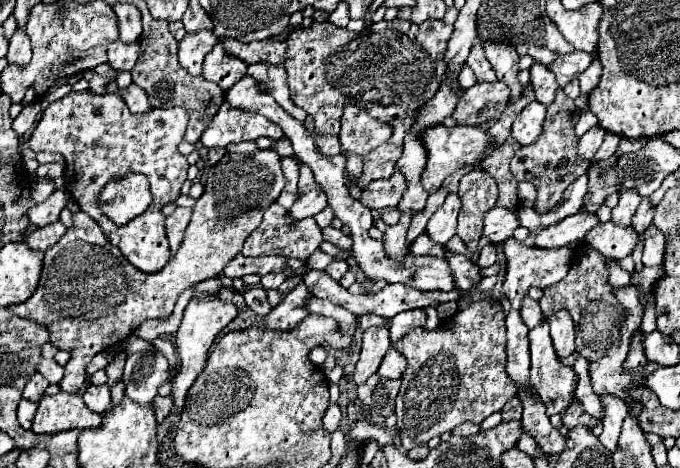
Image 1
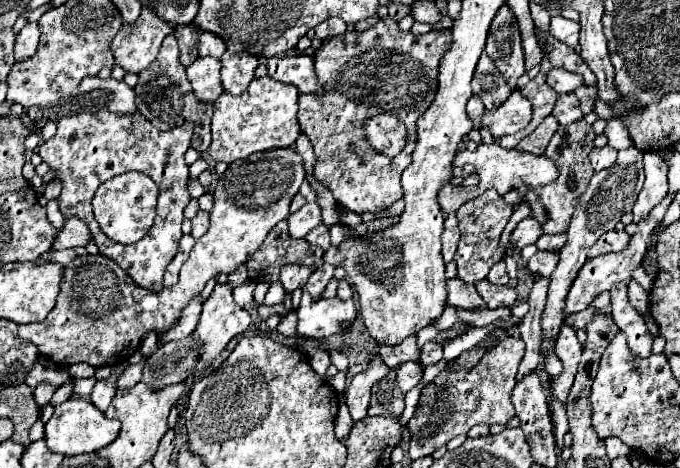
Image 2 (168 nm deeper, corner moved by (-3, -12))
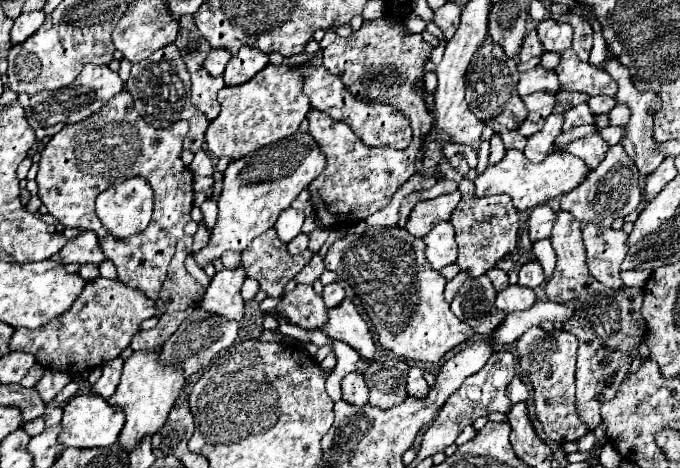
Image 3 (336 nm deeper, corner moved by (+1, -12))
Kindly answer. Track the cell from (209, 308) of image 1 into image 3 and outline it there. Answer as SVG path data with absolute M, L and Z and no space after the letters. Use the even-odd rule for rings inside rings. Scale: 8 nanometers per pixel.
M234 268L234 270L220 270L212 278L200 308L208 310L214 316L234 320L238 324L244 322L244 300L240 296L240 286L246 278L244 268Z

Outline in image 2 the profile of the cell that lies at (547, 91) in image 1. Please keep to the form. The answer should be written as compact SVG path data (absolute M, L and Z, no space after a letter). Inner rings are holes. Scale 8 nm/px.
M562 94L560 100L554 106L552 116L556 116L556 120L564 126L564 124L572 124L574 120L580 120L584 114L580 110L580 100L576 98L576 94Z

